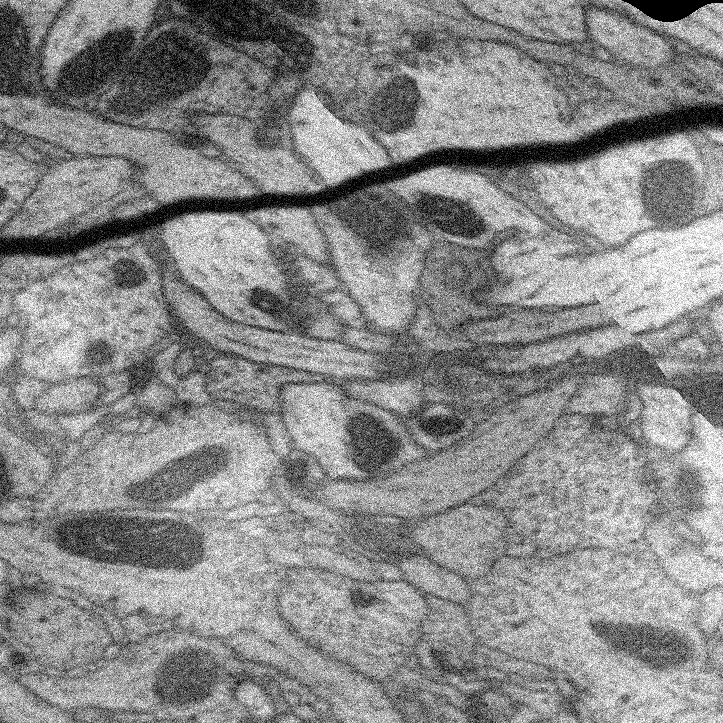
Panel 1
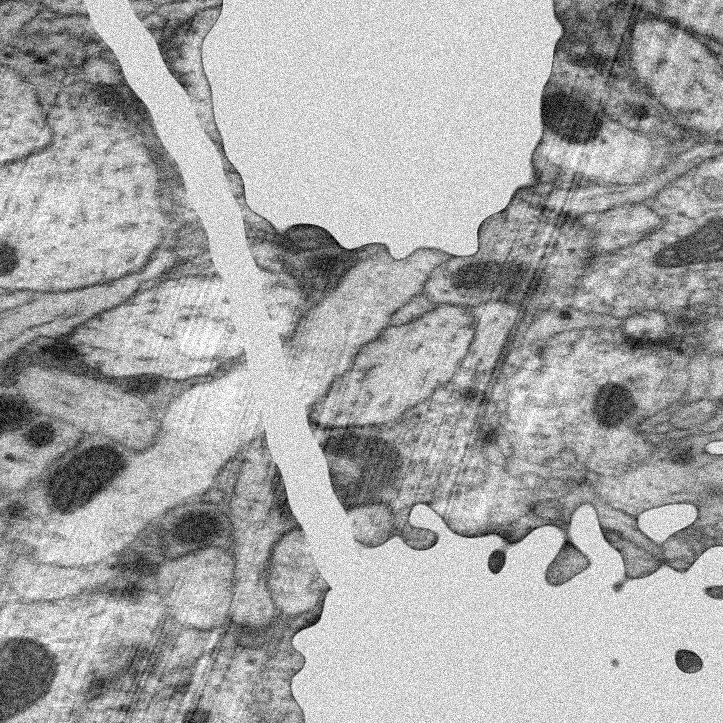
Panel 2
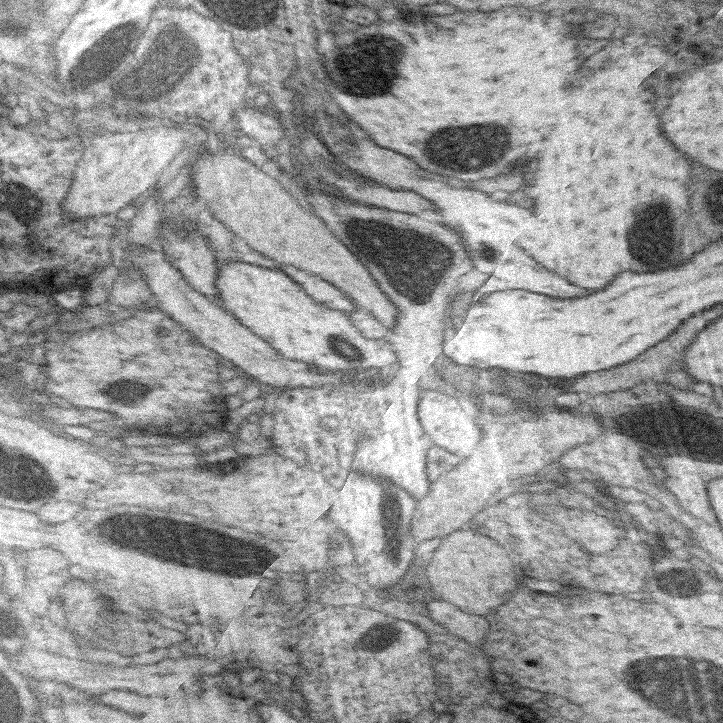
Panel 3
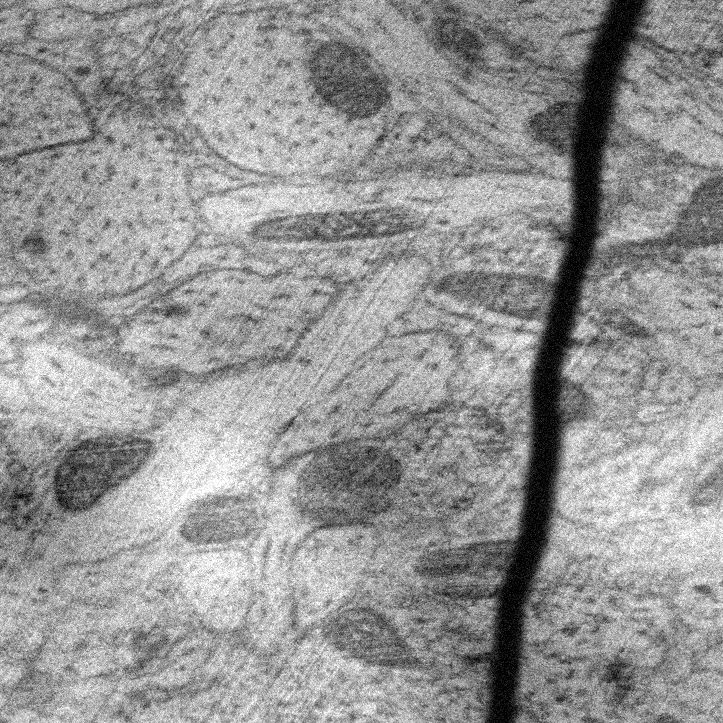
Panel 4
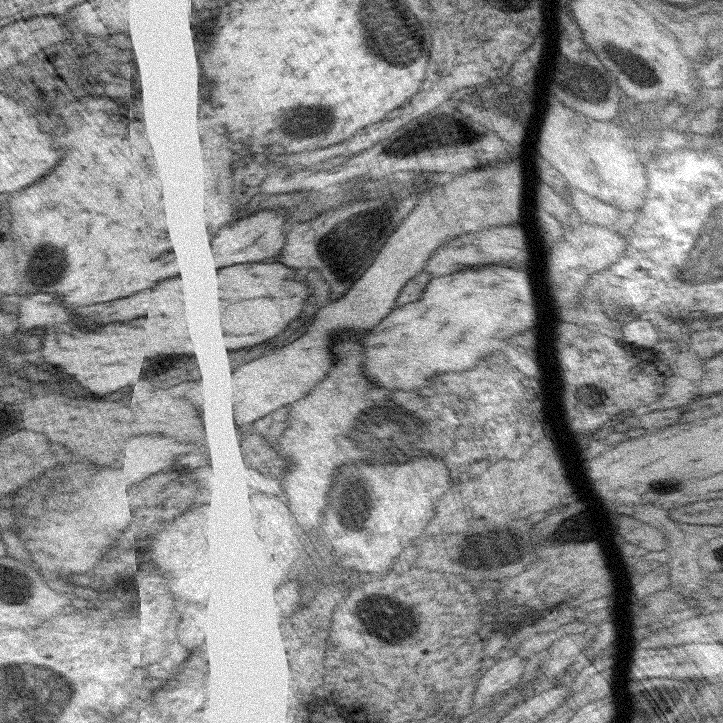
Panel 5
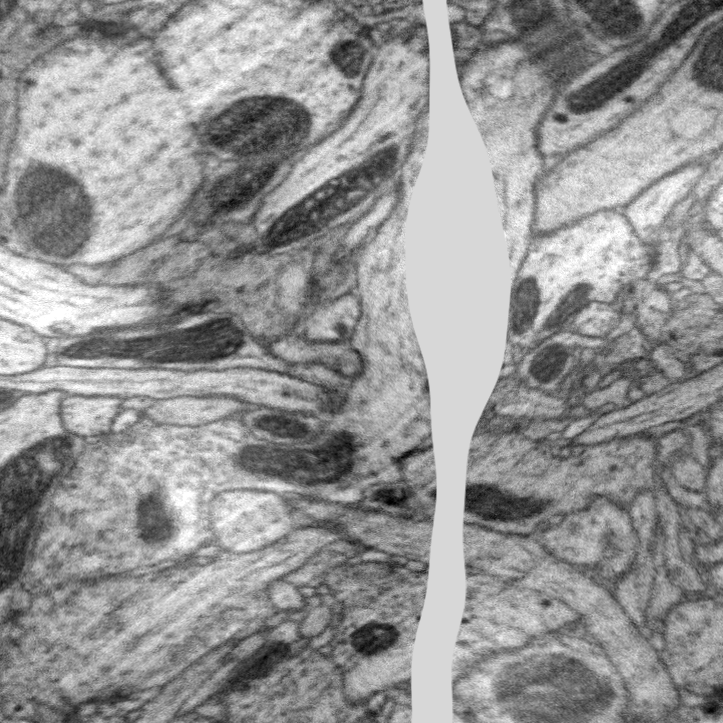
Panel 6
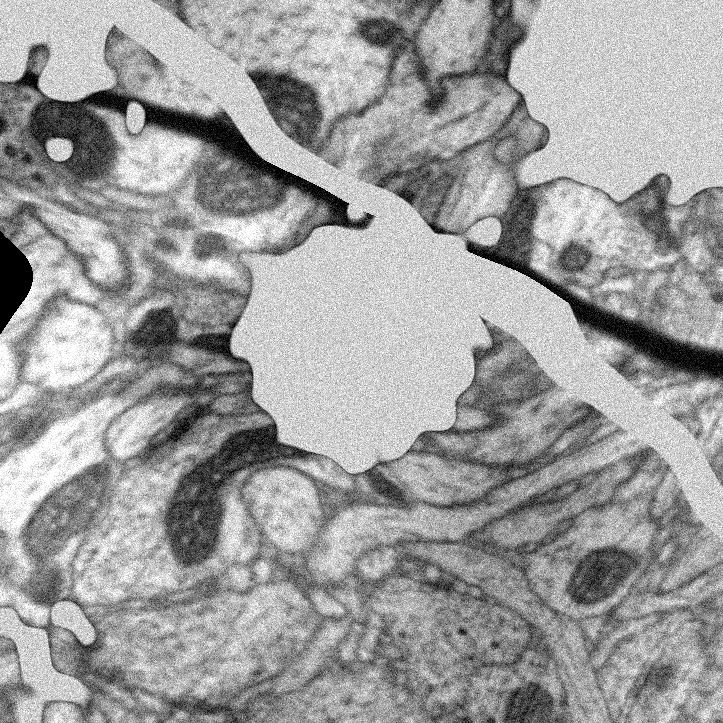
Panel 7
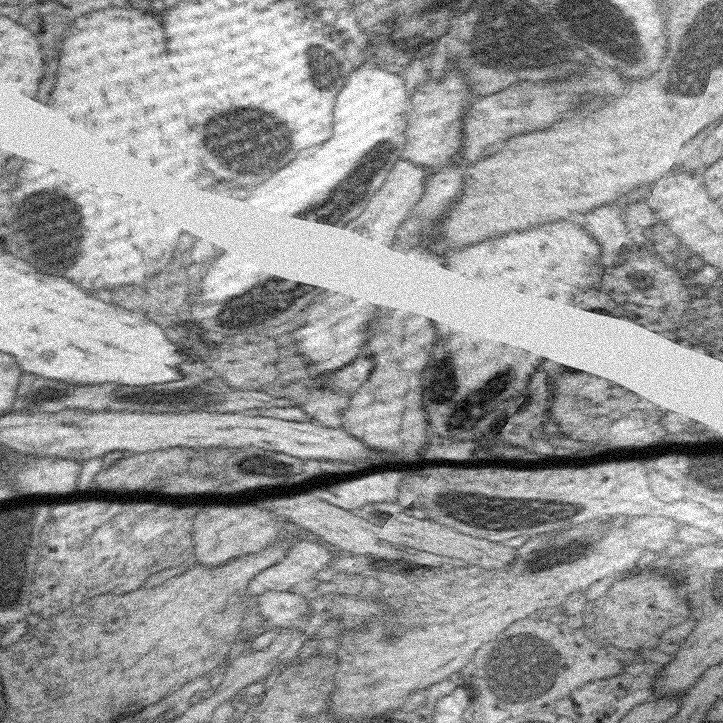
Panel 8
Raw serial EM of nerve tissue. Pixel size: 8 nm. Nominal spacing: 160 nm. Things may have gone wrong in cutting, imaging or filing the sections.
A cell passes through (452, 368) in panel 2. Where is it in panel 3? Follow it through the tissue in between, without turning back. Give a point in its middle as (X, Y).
(266, 302)

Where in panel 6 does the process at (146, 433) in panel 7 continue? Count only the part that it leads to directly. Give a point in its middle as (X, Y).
(88, 416)

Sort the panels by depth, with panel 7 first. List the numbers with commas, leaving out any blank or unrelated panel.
7, 6, 8, 1, 3, 5, 2, 4

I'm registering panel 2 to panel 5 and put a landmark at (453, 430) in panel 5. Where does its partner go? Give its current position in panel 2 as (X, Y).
(405, 454)

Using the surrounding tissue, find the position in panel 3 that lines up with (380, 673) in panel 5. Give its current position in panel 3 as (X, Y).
(379, 690)

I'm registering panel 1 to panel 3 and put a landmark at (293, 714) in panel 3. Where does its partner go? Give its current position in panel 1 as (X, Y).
(260, 679)

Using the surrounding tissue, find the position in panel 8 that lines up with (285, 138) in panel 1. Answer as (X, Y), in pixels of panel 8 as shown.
(399, 135)

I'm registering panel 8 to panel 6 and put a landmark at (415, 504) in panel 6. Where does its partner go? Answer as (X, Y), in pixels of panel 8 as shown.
(426, 504)

